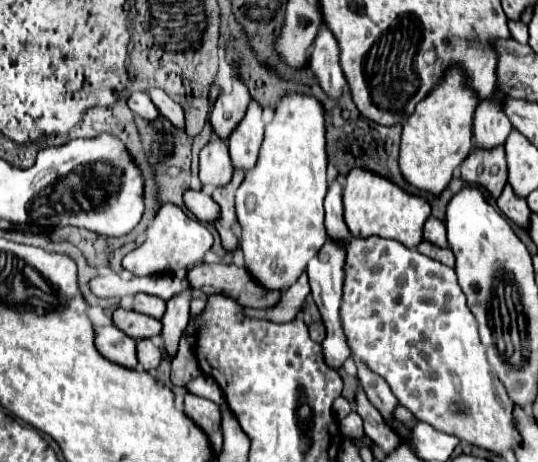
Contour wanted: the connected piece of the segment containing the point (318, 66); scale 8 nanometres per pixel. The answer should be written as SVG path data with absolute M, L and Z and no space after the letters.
M323 23L313 47L311 57L311 71L315 73L321 89L327 93L329 99L339 101L347 89L347 81L339 67L339 47L333 33Z

